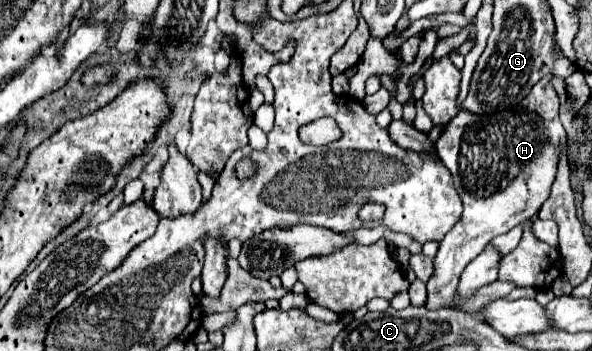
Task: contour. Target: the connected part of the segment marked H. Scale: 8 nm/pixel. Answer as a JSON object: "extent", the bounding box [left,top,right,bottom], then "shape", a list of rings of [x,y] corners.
{"extent":[428,73,566,309],"shape":[[[548,73],[540,79],[530,95],[514,109],[496,115],[472,115],[470,111],[460,111],[444,125],[436,139],[440,161],[454,177],[454,187],[464,203],[464,213],[454,229],[440,241],[434,259],[436,273],[428,281],[428,309],[450,307],[464,267],[480,255],[492,237],[532,219],[548,199],[556,177],[560,147],[566,143],[566,131],[558,117],[560,99],[550,85],[552,77],[554,75]]]}

